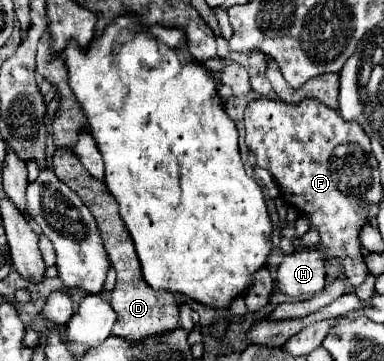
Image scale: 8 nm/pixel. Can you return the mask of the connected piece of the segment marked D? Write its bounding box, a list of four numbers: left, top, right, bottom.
[53,149,179,343]

